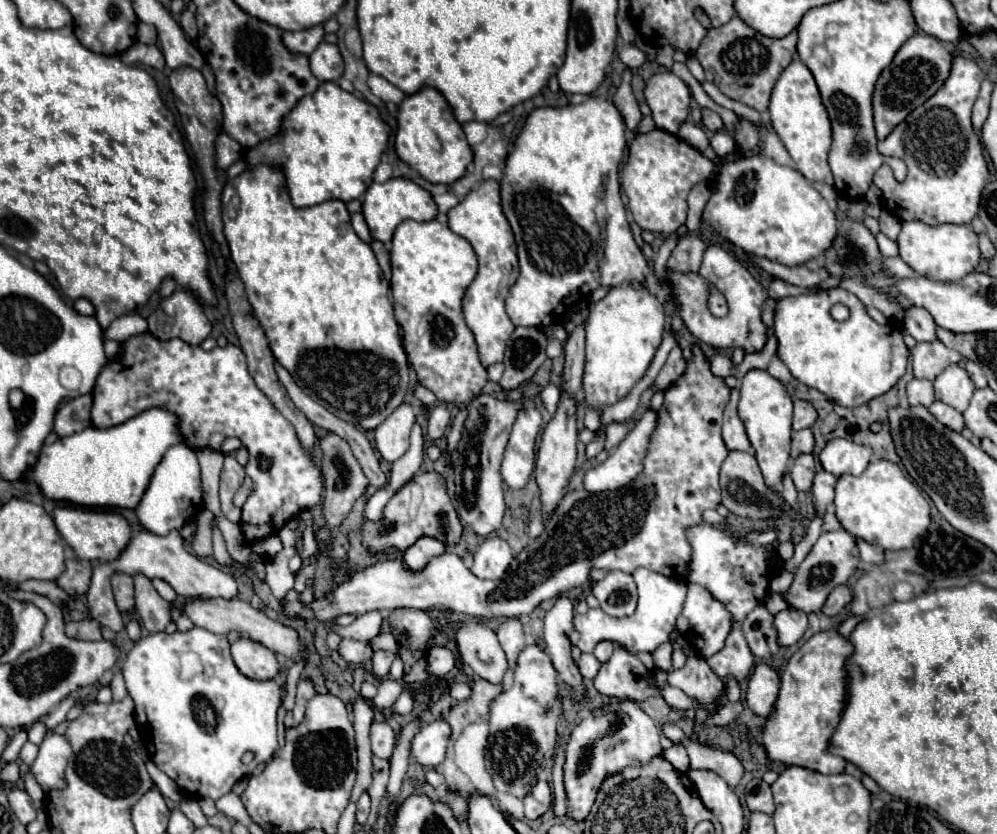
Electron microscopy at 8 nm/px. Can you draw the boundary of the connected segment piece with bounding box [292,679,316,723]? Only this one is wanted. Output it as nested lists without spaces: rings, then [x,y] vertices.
[[[304,679],[304,681],[300,681],[300,683],[298,683],[296,705],[294,705],[294,709],[292,709],[292,713],[294,713],[294,721],[296,721],[296,723],[300,723],[300,721],[304,719],[306,703],[308,703],[308,701],[310,701],[314,695],[316,695],[316,691],[314,691],[314,685],[312,685],[308,679]]]

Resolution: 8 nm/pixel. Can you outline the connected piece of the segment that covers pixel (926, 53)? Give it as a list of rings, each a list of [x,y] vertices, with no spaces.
[[[916,33],[900,47],[892,65],[888,65],[882,71],[874,91],[874,125],[880,141],[886,139],[892,133],[892,129],[906,119],[910,111],[920,107],[940,89],[940,85],[948,79],[950,63],[950,51],[932,35]]]

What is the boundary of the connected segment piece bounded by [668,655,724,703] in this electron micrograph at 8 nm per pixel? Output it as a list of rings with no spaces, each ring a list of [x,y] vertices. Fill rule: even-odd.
[[[696,655],[688,657],[682,669],[670,671],[668,683],[680,687],[686,695],[692,695],[700,703],[714,703],[724,691],[722,681],[712,673],[708,663],[704,659],[698,659]]]

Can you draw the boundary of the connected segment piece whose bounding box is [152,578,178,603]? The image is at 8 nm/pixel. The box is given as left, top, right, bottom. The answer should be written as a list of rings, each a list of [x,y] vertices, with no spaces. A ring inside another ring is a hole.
[[[152,579],[152,585],[154,585],[154,589],[158,591],[161,597],[164,597],[166,601],[170,601],[170,603],[176,603],[176,599],[178,599],[178,595],[176,595],[176,591],[166,583],[166,581],[162,581],[162,579]]]

